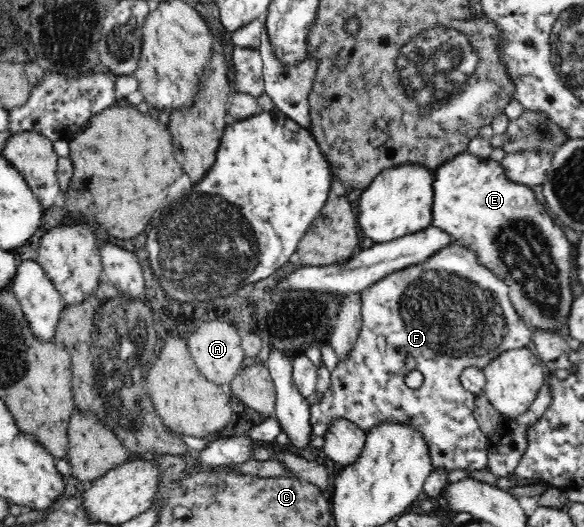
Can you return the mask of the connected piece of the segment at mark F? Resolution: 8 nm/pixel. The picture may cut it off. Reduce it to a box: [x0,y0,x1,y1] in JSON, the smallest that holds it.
[309,243,532,471]

